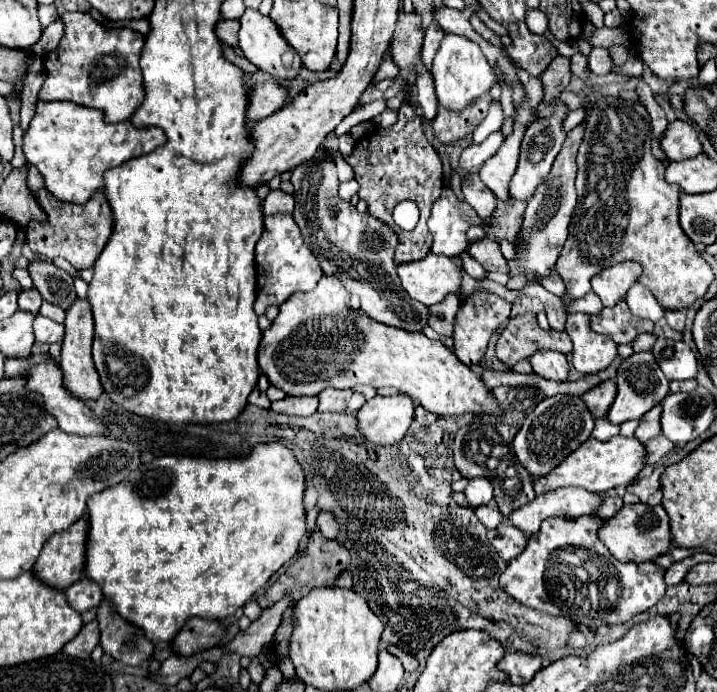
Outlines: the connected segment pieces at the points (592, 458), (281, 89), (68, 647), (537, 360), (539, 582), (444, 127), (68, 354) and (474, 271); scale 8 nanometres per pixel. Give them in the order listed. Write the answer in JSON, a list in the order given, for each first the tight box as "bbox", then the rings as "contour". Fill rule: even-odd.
[{"bbox":[534,435,646,495],"contour":[[[616,435],[608,441],[596,441],[596,439],[588,439],[588,443],[580,445],[572,455],[568,455],[568,459],[564,459],[564,463],[560,463],[560,467],[556,467],[556,471],[552,471],[552,475],[534,479],[534,493],[542,495],[548,491],[554,491],[558,487],[582,487],[590,493],[606,493],[614,487],[628,487],[630,483],[634,483],[638,479],[638,475],[642,473],[642,469],[646,467],[644,461],[644,443],[636,441],[634,437],[622,437]]]},{"bbox":[248,79,286,121],"contour":[[[268,79],[250,89],[250,105],[248,105],[248,121],[258,121],[274,111],[278,111],[286,103],[286,87],[274,79]]]},{"bbox":[64,621,100,659],"contour":[[[90,621],[82,627],[82,631],[70,641],[64,645],[64,653],[66,655],[72,655],[72,657],[80,657],[80,659],[86,659],[90,657],[92,649],[98,645],[100,641],[100,629],[98,629],[98,621]]]},{"bbox":[530,351,568,381],"contour":[[[536,351],[530,363],[536,375],[550,381],[564,381],[568,375],[568,359],[558,351]]]},{"bbox":[500,517,666,627],"contour":[[[580,517],[580,519],[546,519],[538,533],[528,539],[526,549],[514,557],[500,577],[500,587],[526,607],[540,609],[552,615],[564,615],[586,627],[598,627],[606,623],[630,621],[636,613],[642,613],[656,605],[666,593],[664,569],[650,563],[620,563],[616,561],[606,545],[600,541],[598,531],[606,523],[600,517]]]},{"bbox":[432,93,490,143],"contour":[[[484,93],[480,95],[468,109],[464,111],[450,111],[440,107],[438,117],[432,121],[432,131],[434,137],[440,143],[454,143],[458,139],[464,139],[472,135],[476,125],[484,119],[490,107],[490,95]]]},{"bbox":[60,299,102,399],"contour":[[[76,299],[72,307],[66,311],[66,335],[62,341],[62,357],[60,357],[60,367],[64,371],[64,385],[70,393],[74,393],[78,399],[96,399],[102,393],[100,377],[96,373],[94,361],[92,361],[92,335],[94,335],[94,323],[92,323],[92,309],[86,299]]]},{"bbox":[458,251,486,279],"contour":[[[462,251],[458,257],[460,257],[460,261],[462,261],[464,271],[466,271],[470,277],[474,277],[474,279],[482,279],[482,277],[486,275],[484,267],[482,267],[482,265],[480,265],[468,251]]]}]

